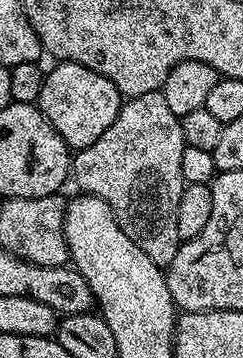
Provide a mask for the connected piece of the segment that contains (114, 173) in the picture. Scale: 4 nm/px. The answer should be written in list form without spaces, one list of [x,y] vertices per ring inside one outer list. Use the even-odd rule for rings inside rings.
[[[159,91],[129,98],[112,127],[108,127],[108,131],[104,131],[96,143],[77,150],[72,157],[72,181],[79,185],[79,190],[104,199],[108,207],[112,207],[112,215],[116,215],[124,235],[128,235],[128,239],[132,239],[132,243],[136,243],[136,247],[140,247],[140,251],[144,251],[152,263],[163,267],[169,267],[172,259],[176,259],[180,244],[176,231],[176,207],[184,188],[180,159],[186,146],[182,122],[176,115],[172,115],[168,102]]]

